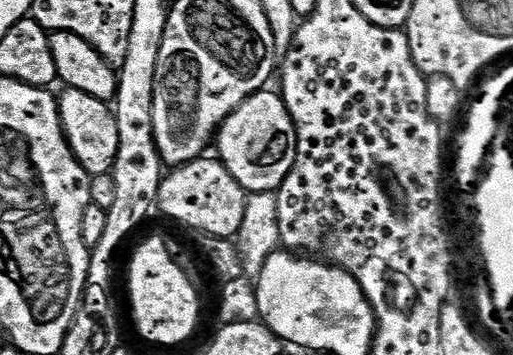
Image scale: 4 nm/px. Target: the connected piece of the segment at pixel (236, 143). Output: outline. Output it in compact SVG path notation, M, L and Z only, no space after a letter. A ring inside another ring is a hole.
M271 89L258 91L250 95L237 108L217 132L217 158L220 163L233 173L235 180L243 186L244 191L278 192L279 187L289 177L297 161L297 133L293 117L285 105L282 94L271 92Z

